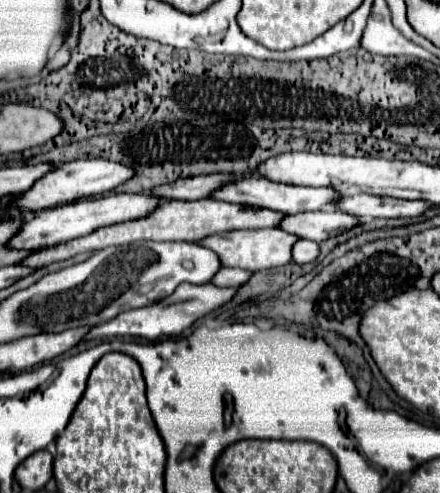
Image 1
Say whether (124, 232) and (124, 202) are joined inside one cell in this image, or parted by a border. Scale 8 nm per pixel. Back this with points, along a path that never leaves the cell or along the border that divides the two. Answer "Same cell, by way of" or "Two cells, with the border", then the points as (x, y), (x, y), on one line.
Two cells, with the border (97, 231), (105, 227), (117, 226), (119, 225), (119, 223), (135, 222), (137, 219), (149, 218), (149, 215), (152, 214)

